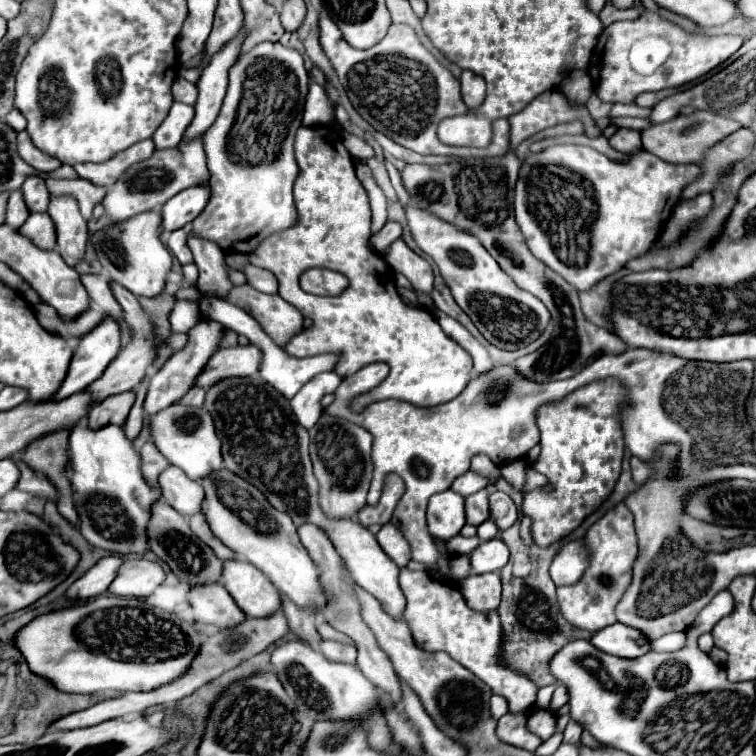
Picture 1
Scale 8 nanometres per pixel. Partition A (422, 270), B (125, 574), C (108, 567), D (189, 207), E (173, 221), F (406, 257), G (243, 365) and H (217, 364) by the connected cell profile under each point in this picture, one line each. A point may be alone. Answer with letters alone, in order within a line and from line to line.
A F
B
C
D E
G H

